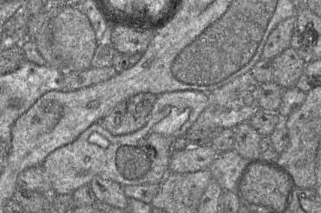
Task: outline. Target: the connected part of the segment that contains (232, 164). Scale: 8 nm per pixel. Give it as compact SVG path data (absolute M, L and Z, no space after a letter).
M234 149L219 152L209 166L214 180L223 190L236 191L241 176L249 162L249 159L242 157Z

